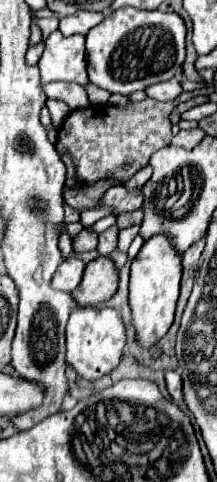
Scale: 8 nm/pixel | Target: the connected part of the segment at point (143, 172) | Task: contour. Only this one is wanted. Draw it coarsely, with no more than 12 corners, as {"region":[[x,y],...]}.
{"region":[[146,165],[140,169],[130,181],[128,187],[140,187],[144,185],[150,175],[152,167]]}

